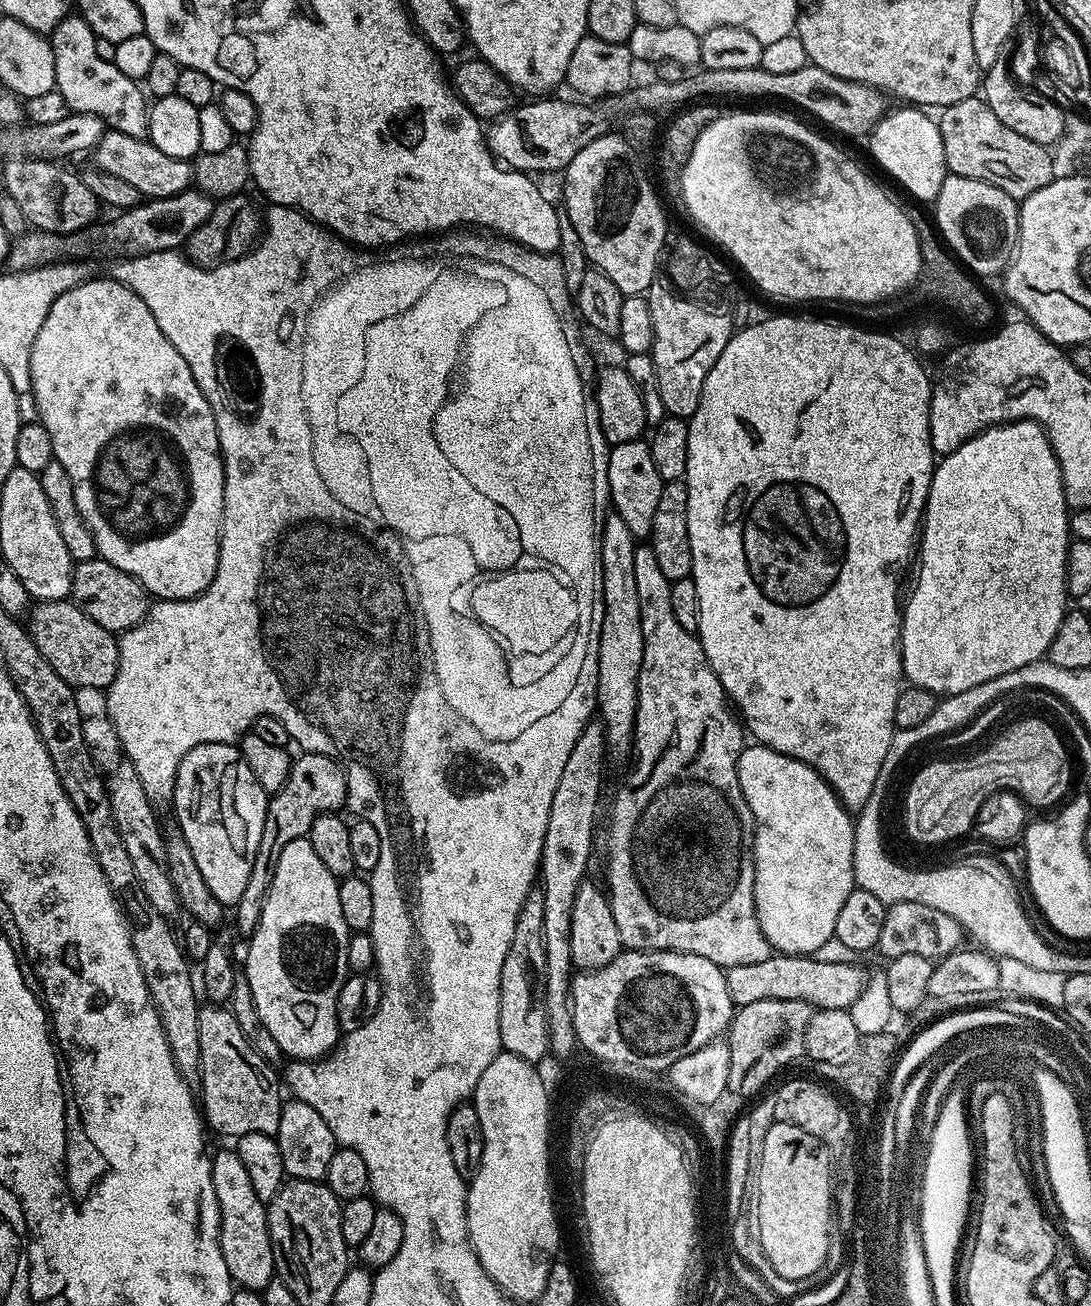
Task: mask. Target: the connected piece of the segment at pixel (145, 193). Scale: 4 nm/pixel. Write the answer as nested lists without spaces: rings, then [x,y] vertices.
[[[115,130],[105,131],[101,142],[94,149],[96,164],[101,173],[109,172],[125,182],[130,182],[144,198],[176,196],[193,187],[192,165],[189,161],[170,158],[162,154],[147,139]]]

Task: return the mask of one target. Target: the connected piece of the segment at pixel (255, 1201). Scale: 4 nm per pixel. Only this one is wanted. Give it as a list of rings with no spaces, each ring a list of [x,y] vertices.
[[[234,1150],[215,1157],[214,1183],[220,1203],[220,1249],[226,1258],[228,1272],[241,1289],[263,1290],[278,1276],[278,1252],[272,1231],[268,1229],[265,1201],[260,1200],[254,1182],[250,1182],[250,1174],[246,1174],[246,1166],[242,1166],[242,1158]]]

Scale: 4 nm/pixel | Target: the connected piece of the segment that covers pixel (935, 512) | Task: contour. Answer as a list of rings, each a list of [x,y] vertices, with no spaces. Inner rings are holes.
[[[1040,438],[1028,448],[1028,456],[1020,452],[992,453],[988,448],[980,448],[971,452],[965,446],[954,455],[943,457],[944,464],[937,463],[932,473],[932,489],[928,495],[929,505],[926,519],[922,524],[922,535],[918,540],[918,564],[920,573],[916,576],[916,589],[912,597],[907,597],[902,608],[902,644],[904,654],[904,674],[909,681],[918,682],[919,687],[929,692],[953,696],[962,690],[980,686],[982,682],[992,682],[999,676],[1010,675],[1022,666],[1043,661],[1048,655],[1048,647],[1052,645],[1054,634],[1058,634],[1058,626],[1066,615],[1064,603],[1070,600],[1068,589],[1064,587],[1064,571],[1068,565],[1068,546],[1070,543],[1070,516],[1063,503],[1052,501],[1052,492],[1044,488],[1044,480],[1032,468],[1057,467],[1056,458],[1052,454],[1052,446],[1047,439]]]

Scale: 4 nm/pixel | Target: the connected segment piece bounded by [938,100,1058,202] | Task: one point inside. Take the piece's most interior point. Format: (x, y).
(978, 144)

